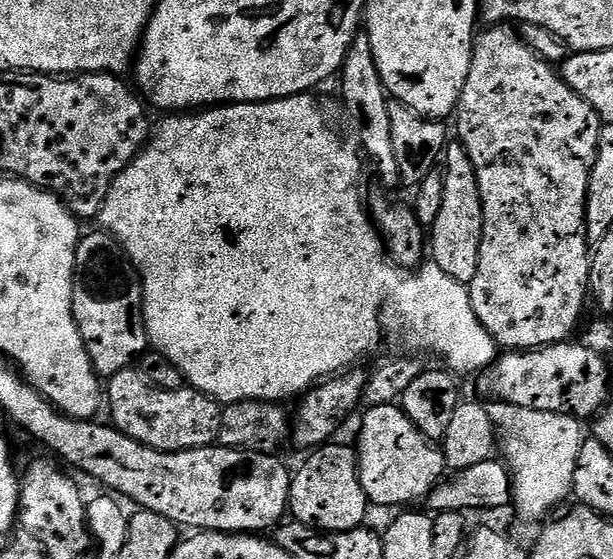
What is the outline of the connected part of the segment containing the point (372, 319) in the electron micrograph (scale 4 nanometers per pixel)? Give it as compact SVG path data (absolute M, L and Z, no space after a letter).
M302 94L299 96L288 96L282 100L268 100L267 102L259 102L258 104L223 104L206 108L204 110L194 110L188 114L169 114L164 117L165 121L161 125L156 125L155 131L152 133L148 144L142 148L141 153L133 159L132 164L128 164L123 171L113 180L111 190L107 194L107 198L101 207L101 215L99 217L100 227L108 232L110 236L116 238L121 243L121 248L129 256L129 261L137 267L137 272L141 275L141 285L145 291L145 301L143 302L143 310L145 311L145 331L149 333L149 342L152 351L163 354L163 358L167 358L177 367L183 374L186 385L194 388L196 392L202 392L208 396L212 396L218 404L224 406L226 404L238 404L244 400L267 400L270 402L286 402L294 396L300 397L302 394L309 391L310 388L321 383L322 380L336 376L346 370L352 369L356 360L364 358L368 352L373 352L381 344L381 315L384 312L394 312L397 315L397 328L401 331L401 336L405 339L405 344L417 354L426 354L425 352L434 352L437 356L442 356L445 359L444 367L454 374L462 374L461 372L478 372L484 373L486 370L493 367L494 360L499 355L499 345L493 341L491 334L487 334L487 330L479 322L479 318L475 318L475 310L471 306L471 298L466 285L461 284L455 278L451 278L451 274L443 274L443 270L439 270L439 266L432 262L425 262L416 270L410 270L400 267L393 263L392 259L387 255L387 249L381 239L381 233L377 231L372 219L370 209L361 201L361 160L359 148L356 143L344 140L335 129L329 125L329 120L325 117L325 112L321 109L321 104L316 100L316 95Z

